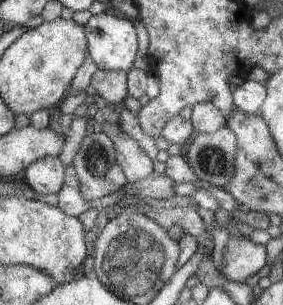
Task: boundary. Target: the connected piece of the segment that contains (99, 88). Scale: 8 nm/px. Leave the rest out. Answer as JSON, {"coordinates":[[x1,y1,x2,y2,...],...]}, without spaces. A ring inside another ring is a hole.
{"coordinates":[[97,69,86,83,89,83,91,88,99,96,102,96,104,100,117,104,127,97,126,78,126,71,106,71]]}

